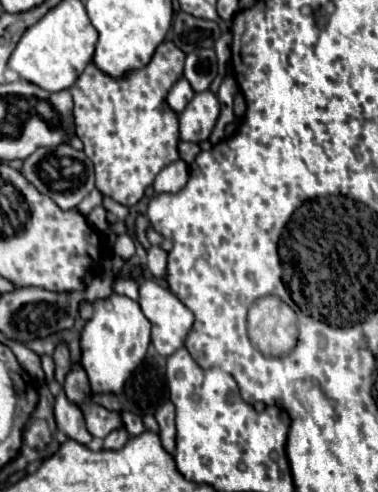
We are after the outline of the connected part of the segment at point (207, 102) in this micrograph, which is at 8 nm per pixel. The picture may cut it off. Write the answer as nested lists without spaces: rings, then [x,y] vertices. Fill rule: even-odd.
[[[211,90],[195,94],[187,108],[179,114],[181,140],[203,142],[209,138],[219,118],[219,100]]]

